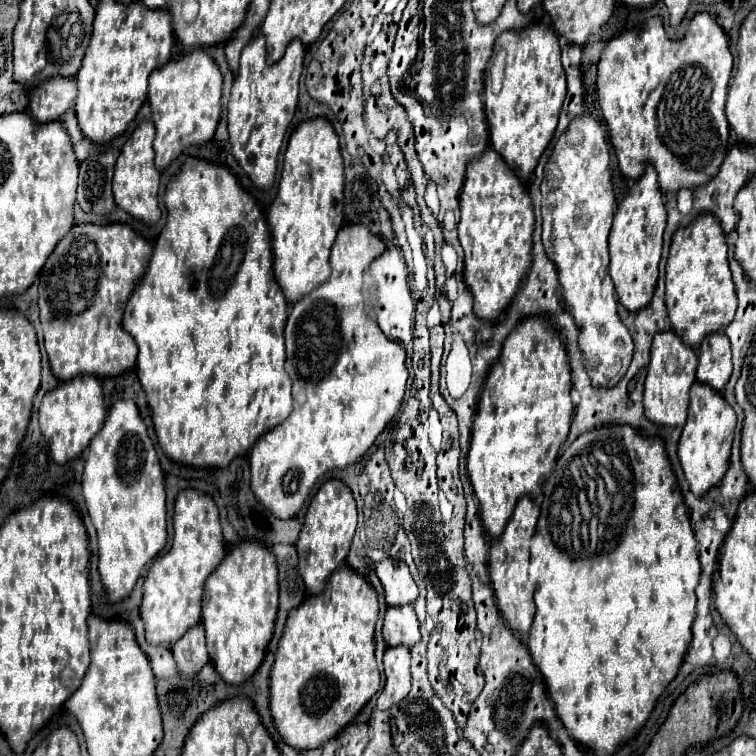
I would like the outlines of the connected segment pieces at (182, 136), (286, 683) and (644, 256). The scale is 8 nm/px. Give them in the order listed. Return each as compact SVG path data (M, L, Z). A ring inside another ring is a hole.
M200 49L180 59L172 59L168 65L150 75L148 103L152 109L152 123L156 125L154 163L160 171L176 161L184 149L192 145L204 145L214 137L222 109L220 99L222 73L214 59Z
M348 565L336 569L320 595L308 595L304 603L292 609L278 643L276 661L270 675L270 713L282 739L298 749L308 751L334 739L368 703L380 687L380 671L374 657L374 625L378 615L378 597L372 585L354 573Z
M652 167L634 183L628 197L618 205L610 231L610 275L614 279L618 301L628 311L644 309L654 295L658 283L658 265L662 259L662 237L666 227L666 209L662 191Z

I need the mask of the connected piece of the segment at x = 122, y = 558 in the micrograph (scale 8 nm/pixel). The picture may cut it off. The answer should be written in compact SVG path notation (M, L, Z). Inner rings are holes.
M116 401L104 427L90 441L82 473L82 493L98 533L98 573L102 587L110 603L124 601L132 593L144 565L154 559L168 541L164 475L134 401Z

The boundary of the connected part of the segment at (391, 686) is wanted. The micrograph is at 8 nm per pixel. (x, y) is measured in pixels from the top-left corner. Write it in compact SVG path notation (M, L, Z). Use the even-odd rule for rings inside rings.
M406 645L388 647L384 653L386 683L378 695L378 709L390 709L402 701L410 689L410 649Z

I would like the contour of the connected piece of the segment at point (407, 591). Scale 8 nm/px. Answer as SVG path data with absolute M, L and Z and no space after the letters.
M386 557L382 561L376 561L374 567L378 579L382 581L388 605L412 603L418 597L418 587L408 571L408 565L402 559Z

